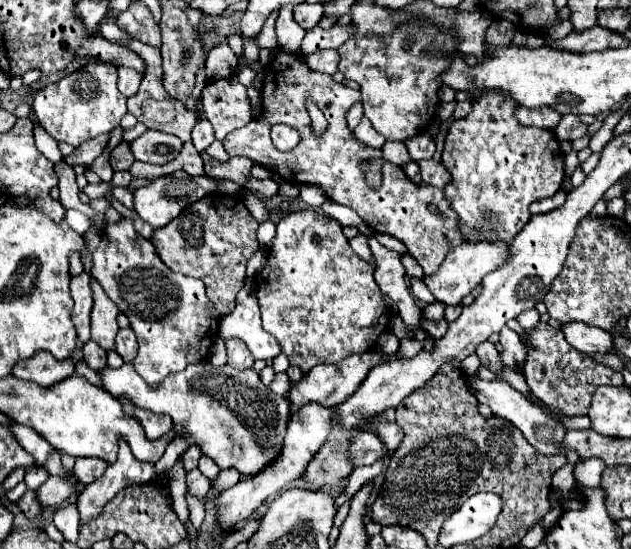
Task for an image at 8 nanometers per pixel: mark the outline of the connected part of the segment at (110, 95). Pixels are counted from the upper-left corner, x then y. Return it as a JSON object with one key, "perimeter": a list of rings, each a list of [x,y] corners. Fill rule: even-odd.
{"perimeter":[[[92,61],[82,69],[68,73],[58,83],[52,83],[40,89],[34,95],[32,109],[46,129],[56,141],[64,141],[72,147],[96,139],[98,135],[108,135],[116,127],[120,127],[120,119],[126,115],[126,97],[116,87],[116,65]]]}

